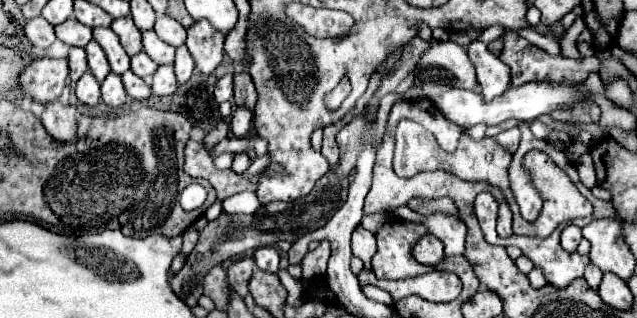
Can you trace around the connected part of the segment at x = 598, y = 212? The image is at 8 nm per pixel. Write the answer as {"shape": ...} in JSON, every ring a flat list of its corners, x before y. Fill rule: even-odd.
{"shape":[[579,180,579,190,583,192,583,196,585,196,585,198,589,198,589,200,591,200,591,204,593,205,593,208,595,208,595,219,617,216,617,212,613,210,613,204,611,204,611,202,603,202,603,200,595,198,595,196,591,194,591,190,589,190,589,188,585,188,585,186,581,184,581,180]]}

